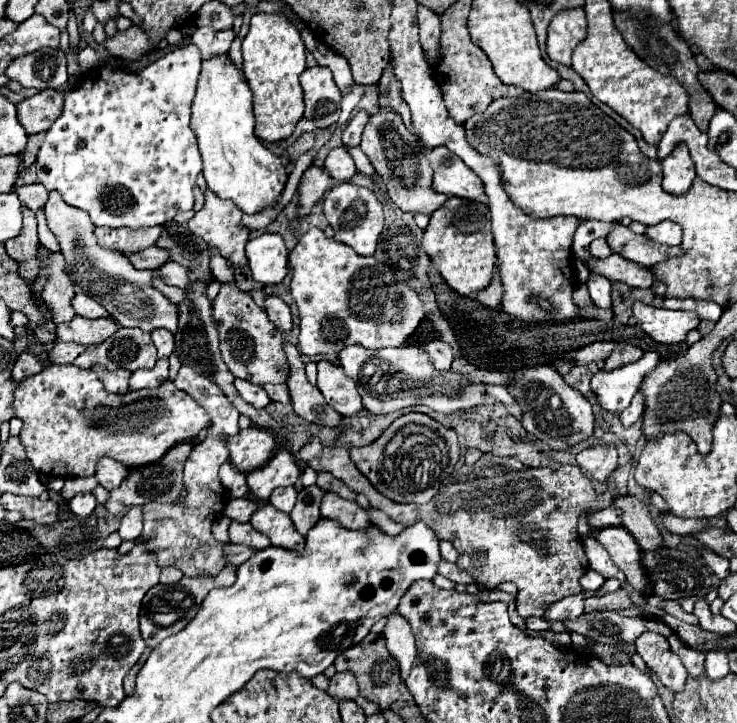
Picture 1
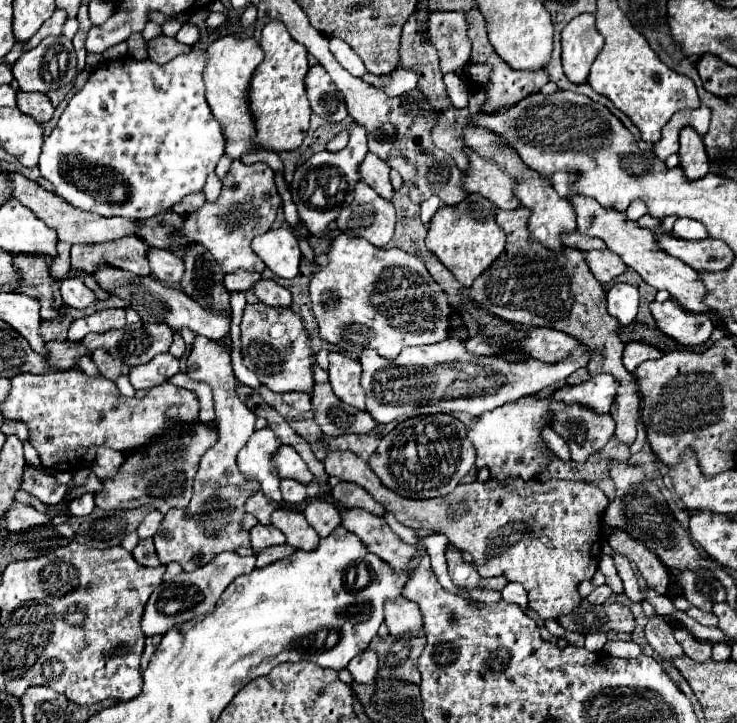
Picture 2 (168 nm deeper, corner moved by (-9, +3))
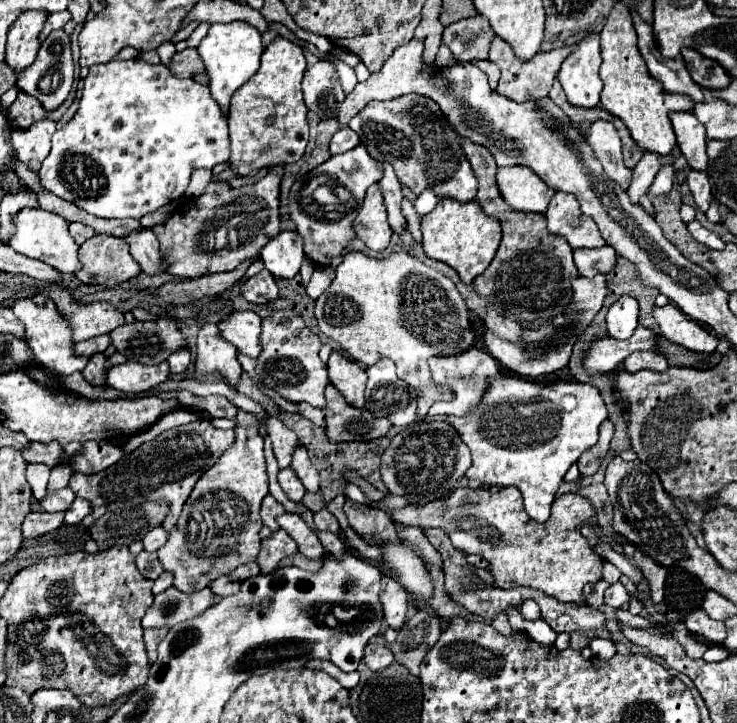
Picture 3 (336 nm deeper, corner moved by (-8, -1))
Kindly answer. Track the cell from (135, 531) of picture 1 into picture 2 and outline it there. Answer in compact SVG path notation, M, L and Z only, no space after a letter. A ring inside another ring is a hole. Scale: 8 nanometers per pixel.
M151 511L151 513L143 519L143 523L139 525L139 529L137 529L139 537L141 537L141 539L151 539L151 537L157 533L161 521L163 521L163 515L161 515L159 511Z

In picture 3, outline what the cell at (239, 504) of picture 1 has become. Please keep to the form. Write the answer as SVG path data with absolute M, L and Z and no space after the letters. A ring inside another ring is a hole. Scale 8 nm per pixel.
M266 495L264 501L262 501L262 509L260 509L260 517L262 517L262 523L268 525L272 531L278 531L278 523L276 523L276 517L282 515L286 509L272 497L272 495Z

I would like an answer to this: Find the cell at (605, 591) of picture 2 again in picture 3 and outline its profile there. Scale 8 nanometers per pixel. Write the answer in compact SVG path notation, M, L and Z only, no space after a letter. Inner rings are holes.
M622 583L610 585L610 587L606 589L606 593L604 593L604 603L610 605L610 607L622 607L622 605L628 603L628 601L630 601L630 595L626 593L626 589L624 589Z

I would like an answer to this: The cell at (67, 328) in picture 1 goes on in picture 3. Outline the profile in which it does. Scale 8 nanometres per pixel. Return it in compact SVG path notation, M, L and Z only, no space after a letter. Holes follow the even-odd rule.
M52 285L52 287L36 293L34 301L38 305L42 305L46 297L54 299L58 303L58 309L62 309L68 315L68 319L72 323L72 341L74 343L110 333L112 329L116 329L124 323L124 315L106 301L90 303L90 305L84 305L84 307L74 305L66 287Z

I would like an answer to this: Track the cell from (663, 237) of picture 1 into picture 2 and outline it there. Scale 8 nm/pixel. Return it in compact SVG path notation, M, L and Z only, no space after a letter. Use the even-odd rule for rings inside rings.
M677 219L675 221L675 227L673 227L675 235L681 237L681 239L707 239L709 233L707 229L703 227L703 223L695 221L695 219Z

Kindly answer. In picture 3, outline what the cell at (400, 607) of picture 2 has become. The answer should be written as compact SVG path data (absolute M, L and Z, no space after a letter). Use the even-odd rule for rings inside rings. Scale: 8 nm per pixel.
M382 575L380 601L384 607L384 619L394 629L400 631L408 619L408 593L388 575Z

